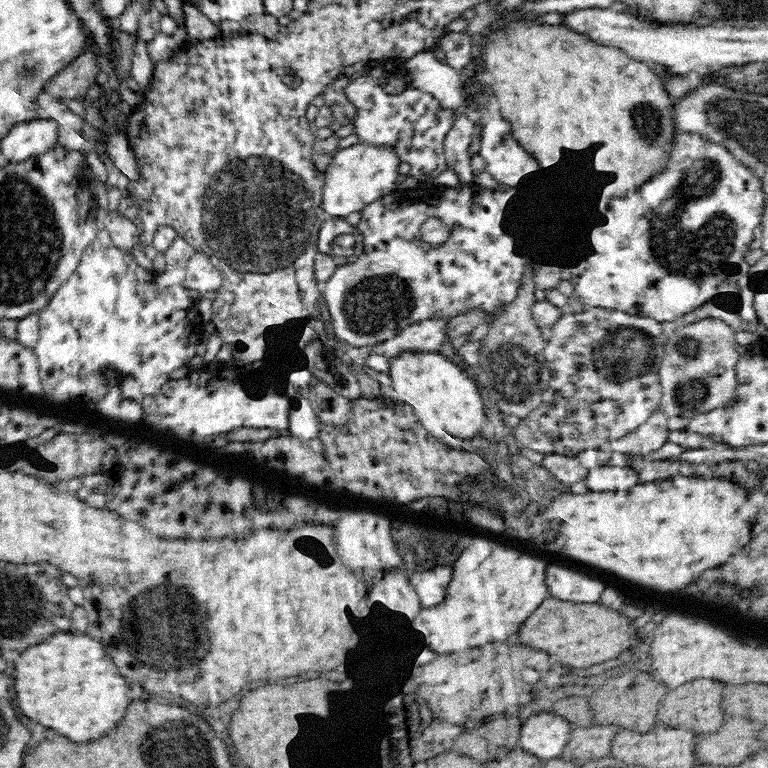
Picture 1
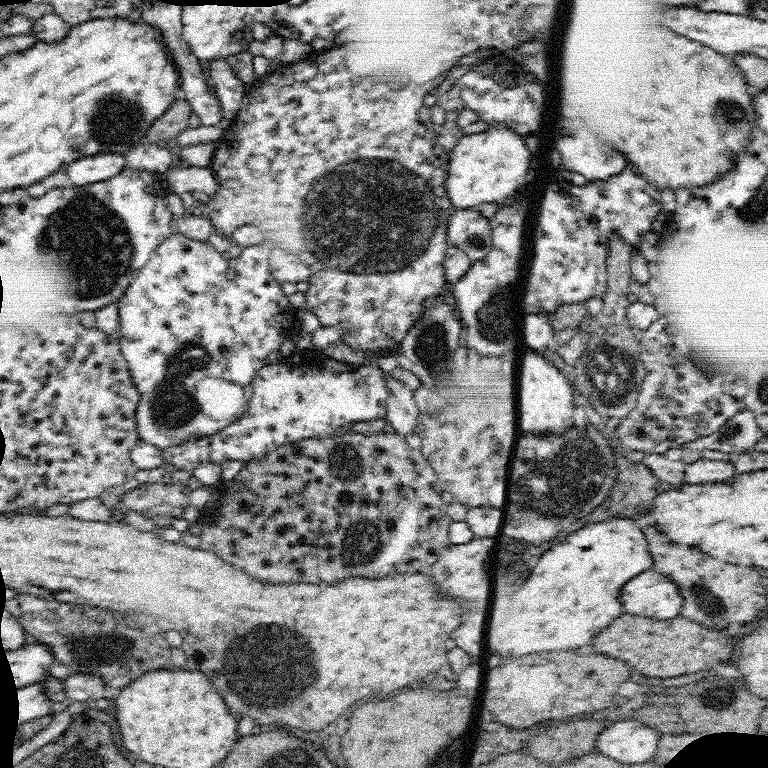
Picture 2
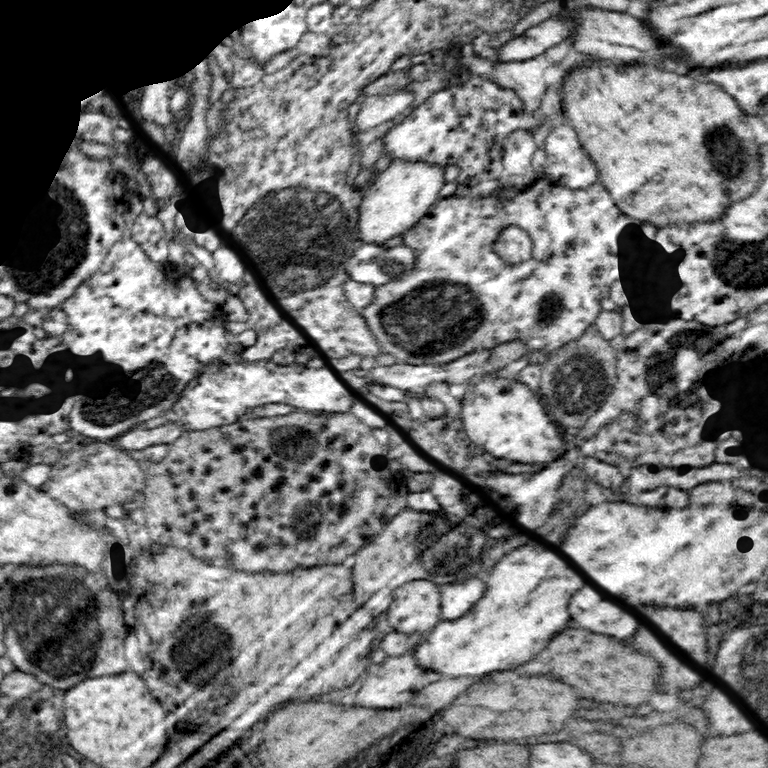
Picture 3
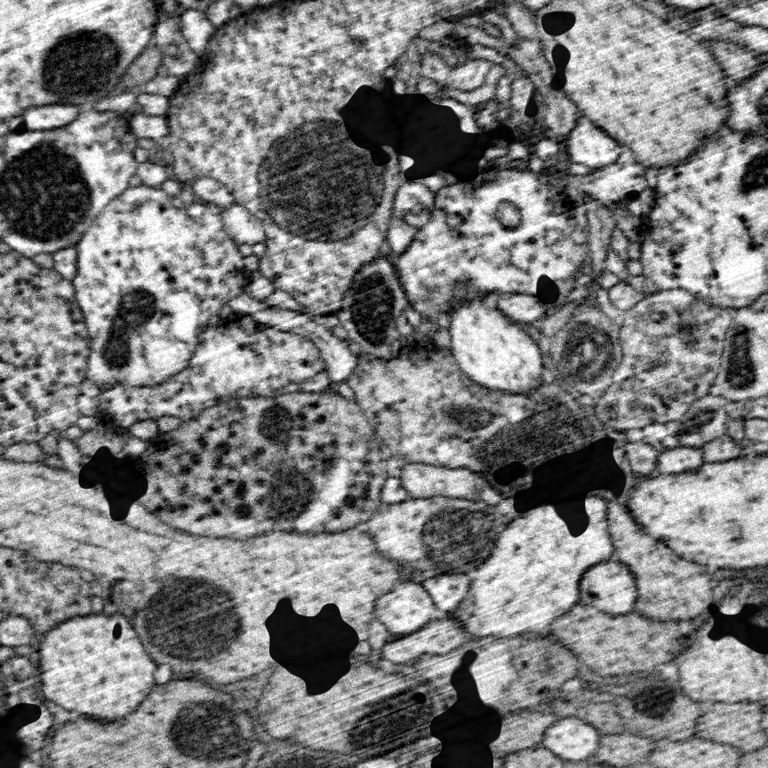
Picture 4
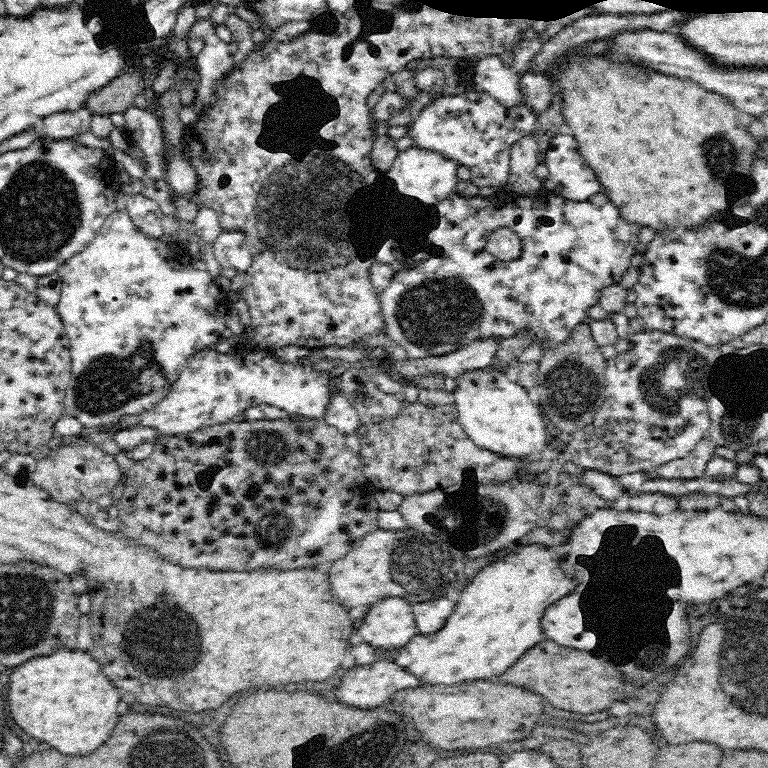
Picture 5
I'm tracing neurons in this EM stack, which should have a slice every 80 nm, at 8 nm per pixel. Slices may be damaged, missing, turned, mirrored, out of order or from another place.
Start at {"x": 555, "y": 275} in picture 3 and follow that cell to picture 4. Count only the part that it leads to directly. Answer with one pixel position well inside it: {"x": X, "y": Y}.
{"x": 445, "y": 267}

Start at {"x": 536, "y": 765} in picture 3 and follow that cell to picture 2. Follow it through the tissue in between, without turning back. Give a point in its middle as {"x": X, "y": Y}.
{"x": 628, "y": 741}

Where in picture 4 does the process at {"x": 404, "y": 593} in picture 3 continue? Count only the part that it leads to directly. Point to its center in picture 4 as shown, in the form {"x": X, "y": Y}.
{"x": 407, "y": 608}

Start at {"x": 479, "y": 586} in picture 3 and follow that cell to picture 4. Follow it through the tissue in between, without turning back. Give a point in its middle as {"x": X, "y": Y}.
{"x": 446, "y": 590}

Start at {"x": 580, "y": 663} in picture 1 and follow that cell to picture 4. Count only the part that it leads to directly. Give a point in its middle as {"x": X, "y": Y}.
{"x": 608, "y": 645}

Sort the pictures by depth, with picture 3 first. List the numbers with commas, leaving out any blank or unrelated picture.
3, 5, 1, 2, 4

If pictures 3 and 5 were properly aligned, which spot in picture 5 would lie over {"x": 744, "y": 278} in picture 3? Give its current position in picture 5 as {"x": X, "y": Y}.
{"x": 733, "y": 295}

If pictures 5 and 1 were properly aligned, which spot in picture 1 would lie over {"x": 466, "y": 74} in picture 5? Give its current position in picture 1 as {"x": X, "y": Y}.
{"x": 402, "y": 72}

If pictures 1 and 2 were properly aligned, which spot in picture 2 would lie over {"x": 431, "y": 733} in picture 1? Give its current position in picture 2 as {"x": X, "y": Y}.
{"x": 490, "y": 733}

